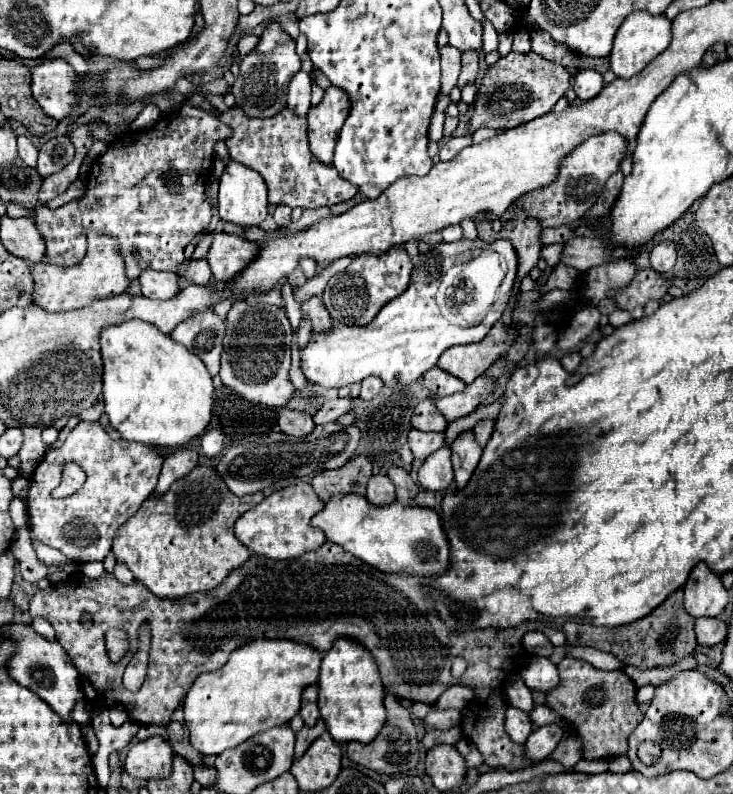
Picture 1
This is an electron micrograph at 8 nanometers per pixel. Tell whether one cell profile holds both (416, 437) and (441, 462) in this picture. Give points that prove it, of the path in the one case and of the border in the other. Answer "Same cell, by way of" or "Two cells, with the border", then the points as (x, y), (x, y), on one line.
Two cells, with the border (424, 461), (431, 454), (434, 454), (435, 450), (439, 450), (439, 448), (442, 448), (446, 445)

